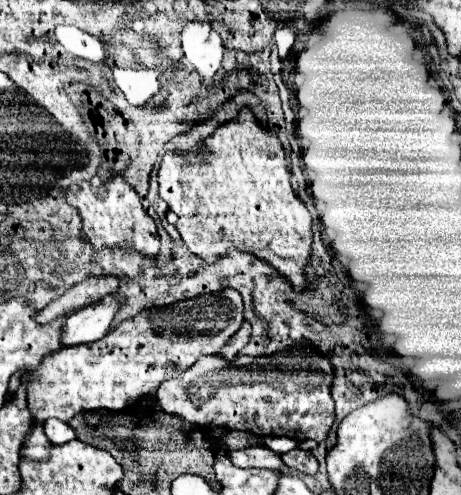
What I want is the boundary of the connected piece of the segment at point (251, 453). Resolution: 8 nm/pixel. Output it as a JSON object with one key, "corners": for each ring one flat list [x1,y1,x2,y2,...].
{"corners":[[252,446,248,450,230,452,232,462,240,468,270,468,278,472,290,472,290,468,284,464,282,456,272,452,266,446]]}

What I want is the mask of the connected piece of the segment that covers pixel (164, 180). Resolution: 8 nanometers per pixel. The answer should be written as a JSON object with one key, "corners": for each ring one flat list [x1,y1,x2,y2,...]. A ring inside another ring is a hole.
{"corners":[[244,106,236,118,220,124,214,134,204,138,198,146,198,154,164,154,158,170,158,184,160,198,166,200,170,210,178,216,176,228,182,234,182,240,196,256,214,262,232,246,244,248,278,268,282,276,290,278,296,290,304,288,304,266,312,244,312,216,292,190,290,170,280,140,270,128,264,128,256,120,250,106]]}

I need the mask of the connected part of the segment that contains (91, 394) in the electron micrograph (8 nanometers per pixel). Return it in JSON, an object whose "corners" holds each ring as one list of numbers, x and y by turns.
{"corners":[[234,288,202,294,172,306,148,308,120,322,96,342,62,346,46,354,28,378,28,410,36,422,52,416,68,422,80,410,126,410,166,380,162,370,166,362,174,362,178,370,184,370,200,356,218,354,242,322,244,300]]}

